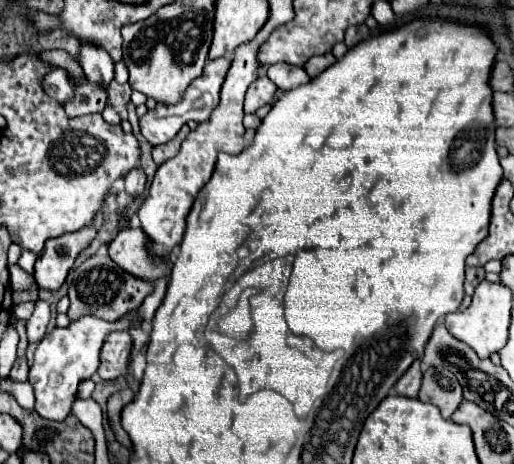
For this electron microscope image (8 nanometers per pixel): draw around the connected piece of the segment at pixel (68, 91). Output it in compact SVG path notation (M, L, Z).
M57 67L55 71L51 71L51 75L45 77L43 81L43 87L45 87L45 93L53 99L57 99L59 103L67 103L71 97L73 97L73 83L69 81L67 73Z

